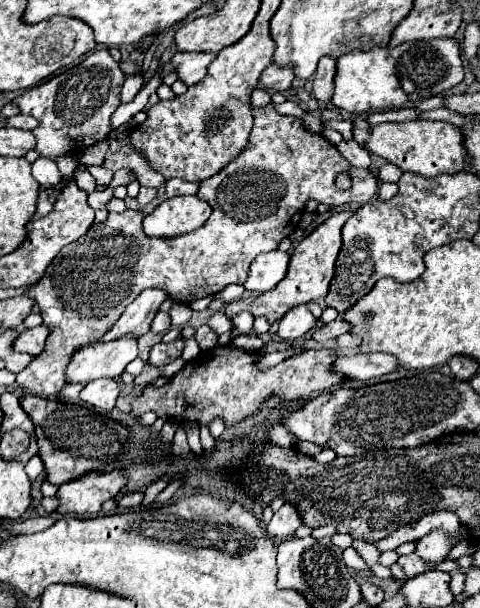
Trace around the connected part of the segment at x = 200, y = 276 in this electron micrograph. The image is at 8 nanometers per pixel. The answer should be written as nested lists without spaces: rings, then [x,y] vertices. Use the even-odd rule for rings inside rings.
[[[266,105],[264,109],[252,109],[252,113],[254,127],[246,149],[220,173],[200,181],[198,197],[208,201],[214,209],[200,229],[172,239],[170,237],[150,239],[142,229],[144,213],[126,209],[122,213],[110,213],[104,223],[94,223],[86,231],[86,235],[82,235],[82,239],[62,247],[62,251],[54,257],[54,261],[46,269],[46,275],[24,293],[26,297],[34,299],[36,305],[40,307],[40,315],[44,319],[44,325],[50,329],[50,335],[46,339],[42,353],[36,355],[26,365],[26,369],[16,375],[18,385],[22,385],[28,393],[34,393],[38,397],[56,397],[56,393],[66,383],[64,369],[66,363],[70,361],[70,355],[74,355],[84,343],[100,339],[100,335],[104,335],[118,321],[124,307],[132,303],[144,289],[150,287],[164,289],[172,301],[188,305],[196,299],[216,295],[230,283],[242,285],[248,277],[248,267],[254,261],[254,257],[264,251],[276,249],[278,243],[298,227],[304,203],[308,199],[314,199],[330,207],[338,207],[350,203],[362,205],[374,197],[378,181],[370,173],[370,169],[352,169],[330,141],[326,141],[322,135],[306,131],[298,117],[278,115],[272,105]],[[342,171],[352,173],[352,187],[348,191],[340,191],[334,185],[336,175]]]

